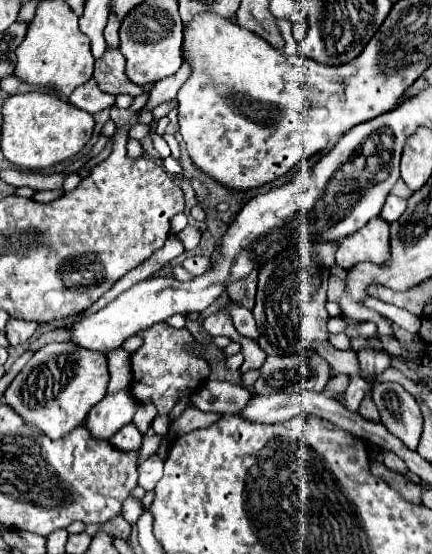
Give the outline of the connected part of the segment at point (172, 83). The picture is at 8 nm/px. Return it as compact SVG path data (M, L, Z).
M184 61L184 65L178 69L178 73L174 73L172 77L164 77L164 81L154 85L150 99L146 103L148 109L154 109L156 105L160 105L164 101L172 101L188 77L190 77L190 63Z

